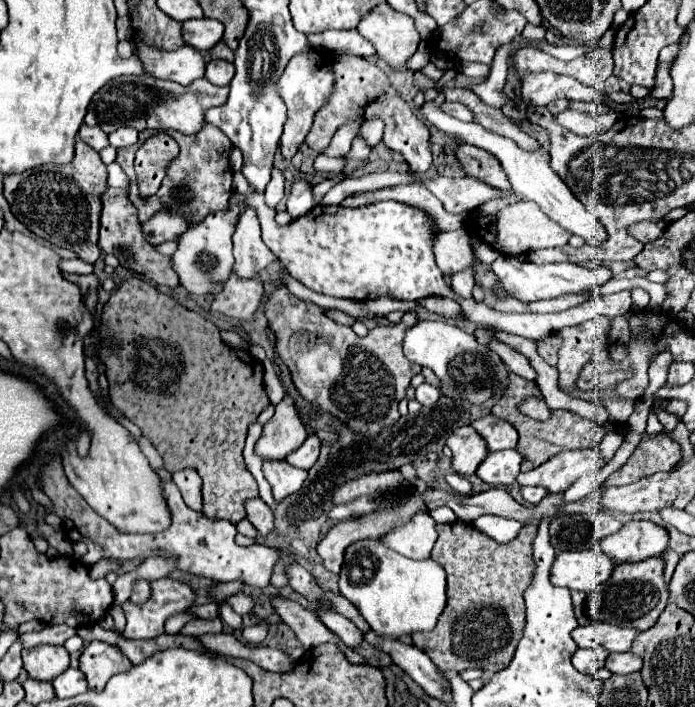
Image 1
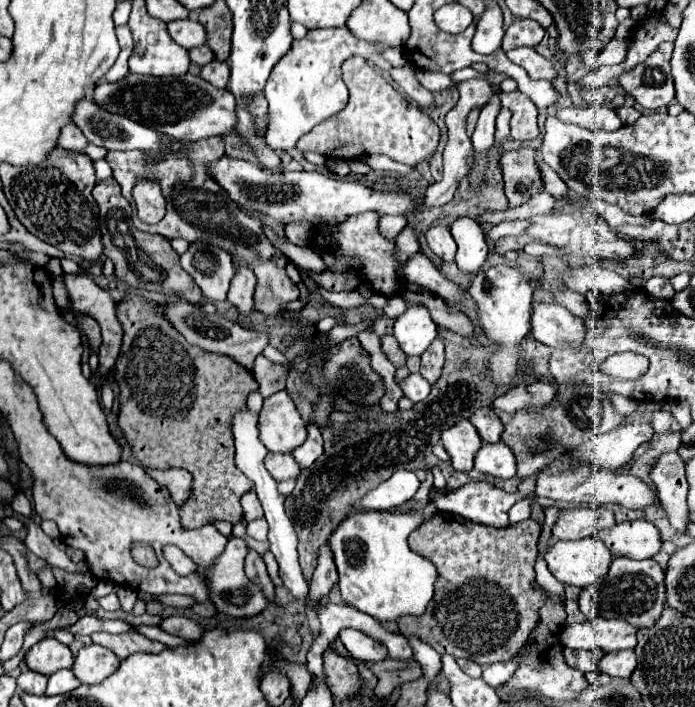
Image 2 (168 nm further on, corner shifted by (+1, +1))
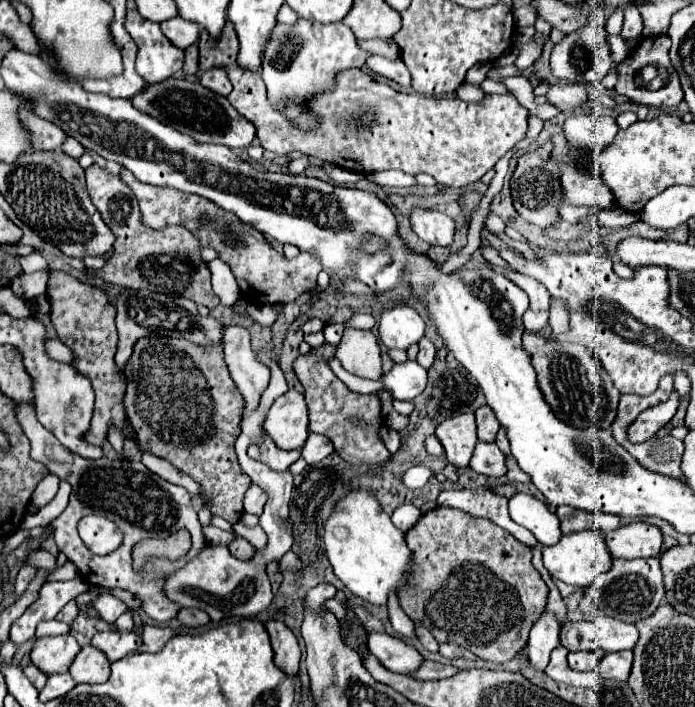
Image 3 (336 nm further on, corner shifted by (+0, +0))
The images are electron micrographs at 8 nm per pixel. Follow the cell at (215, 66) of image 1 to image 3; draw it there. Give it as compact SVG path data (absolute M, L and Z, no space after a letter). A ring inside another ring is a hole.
M209 68L209 70L205 70L201 74L201 84L205 88L221 94L221 96L227 96L233 90L233 86L231 86L231 82L227 78L227 70L225 68Z

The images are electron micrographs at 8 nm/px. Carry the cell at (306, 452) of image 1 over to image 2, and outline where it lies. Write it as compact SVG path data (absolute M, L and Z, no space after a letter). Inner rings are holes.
M308 425L308 439L292 451L294 459L298 461L298 465L302 469L310 467L320 455L322 455L322 435L320 435L320 429L314 427L314 425Z

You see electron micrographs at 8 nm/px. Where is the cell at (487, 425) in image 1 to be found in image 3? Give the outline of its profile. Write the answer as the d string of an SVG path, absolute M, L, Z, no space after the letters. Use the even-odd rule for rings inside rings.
M481 406L477 412L475 412L475 418L477 418L477 434L479 434L479 440L481 442L495 442L495 436L497 436L497 430L499 430L499 422L493 414L493 410L489 406Z

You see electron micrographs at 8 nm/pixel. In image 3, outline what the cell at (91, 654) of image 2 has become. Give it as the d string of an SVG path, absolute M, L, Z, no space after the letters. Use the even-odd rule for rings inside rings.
M87 644L75 656L69 674L73 676L75 682L99 684L109 678L111 668L109 668L109 660L105 658L105 654L101 654L101 650L97 650L95 646Z

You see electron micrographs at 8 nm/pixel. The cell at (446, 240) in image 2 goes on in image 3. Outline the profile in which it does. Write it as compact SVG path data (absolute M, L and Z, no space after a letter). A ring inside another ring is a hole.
M415 208L411 212L411 228L429 246L447 248L453 244L453 220L441 212Z

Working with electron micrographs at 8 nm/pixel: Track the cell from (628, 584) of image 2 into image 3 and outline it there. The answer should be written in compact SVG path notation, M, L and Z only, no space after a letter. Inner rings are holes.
M641 558L641 560L613 560L613 566L609 572L599 574L593 584L585 590L579 610L587 614L607 614L623 622L639 622L649 618L661 604L665 596L663 588L663 574L657 558Z

